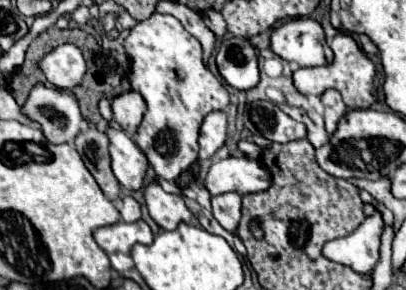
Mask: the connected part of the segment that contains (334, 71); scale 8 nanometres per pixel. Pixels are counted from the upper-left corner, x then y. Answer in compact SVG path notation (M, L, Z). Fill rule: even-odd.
M339 32L333 42L331 48L335 52L335 60L327 66L319 66L319 68L299 68L297 72L293 72L293 84L295 88L303 94L303 96L321 96L325 90L335 88L341 92L343 102L347 104L347 108L357 110L357 108L369 108L375 98L373 98L373 78L375 78L375 64L371 62L371 58L359 48L359 44L351 38L351 34Z

